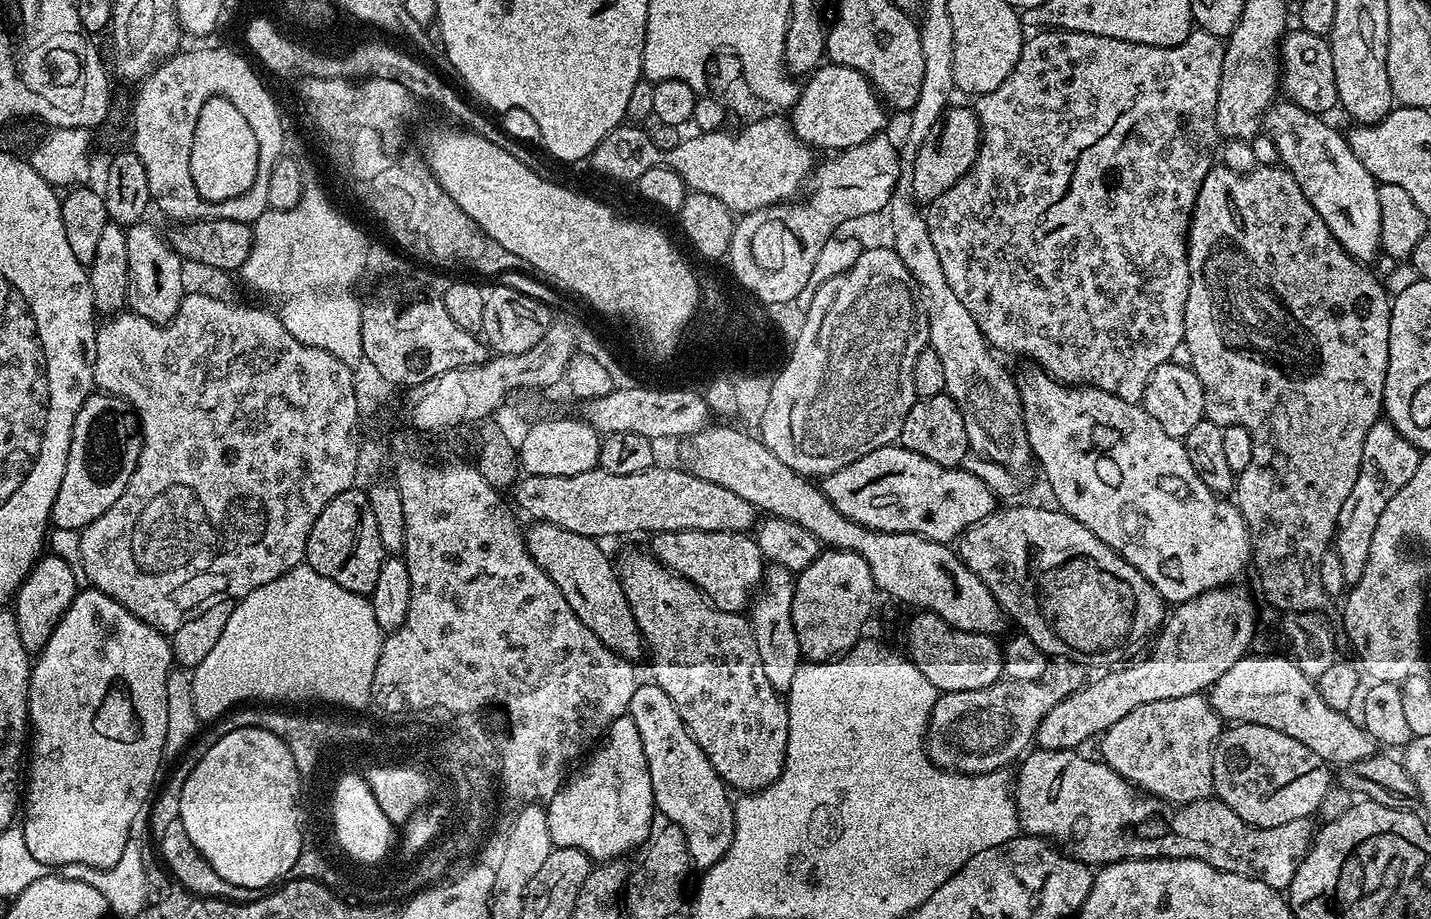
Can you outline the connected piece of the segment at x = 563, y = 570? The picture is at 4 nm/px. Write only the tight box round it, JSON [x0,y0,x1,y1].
[524,521,644,660]

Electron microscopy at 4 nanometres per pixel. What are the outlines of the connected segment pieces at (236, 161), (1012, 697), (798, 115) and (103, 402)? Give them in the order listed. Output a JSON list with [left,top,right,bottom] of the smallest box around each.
[[188,90,262,198],[926,658,1086,776],[790,62,887,150],[51,391,143,533]]

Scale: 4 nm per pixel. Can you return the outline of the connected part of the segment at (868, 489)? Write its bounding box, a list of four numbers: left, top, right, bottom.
[822,443,998,545]

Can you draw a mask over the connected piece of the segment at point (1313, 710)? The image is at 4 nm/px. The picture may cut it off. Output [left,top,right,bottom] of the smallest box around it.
[1207,654,1374,766]

